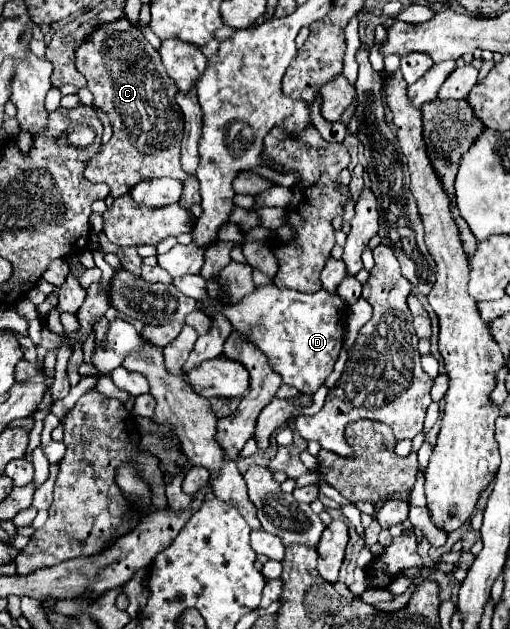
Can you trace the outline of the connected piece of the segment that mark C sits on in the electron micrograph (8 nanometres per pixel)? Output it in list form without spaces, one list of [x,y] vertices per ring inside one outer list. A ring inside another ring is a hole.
[[[127,19],[99,25],[99,29],[95,29],[95,33],[91,33],[91,37],[87,37],[79,49],[75,49],[75,67],[87,79],[87,89],[93,93],[95,105],[107,113],[113,127],[111,141],[101,147],[97,157],[91,157],[91,161],[87,161],[85,177],[95,183],[105,183],[111,189],[113,197],[129,193],[139,181],[171,177],[183,181],[181,205],[185,209],[189,209],[193,203],[199,203],[199,183],[193,175],[183,173],[179,161],[179,145],[183,139],[183,113],[179,113],[179,105],[175,103],[179,89],[175,87],[175,81],[171,81],[171,77],[165,73],[157,49],[151,47],[143,33],[135,29]]]

